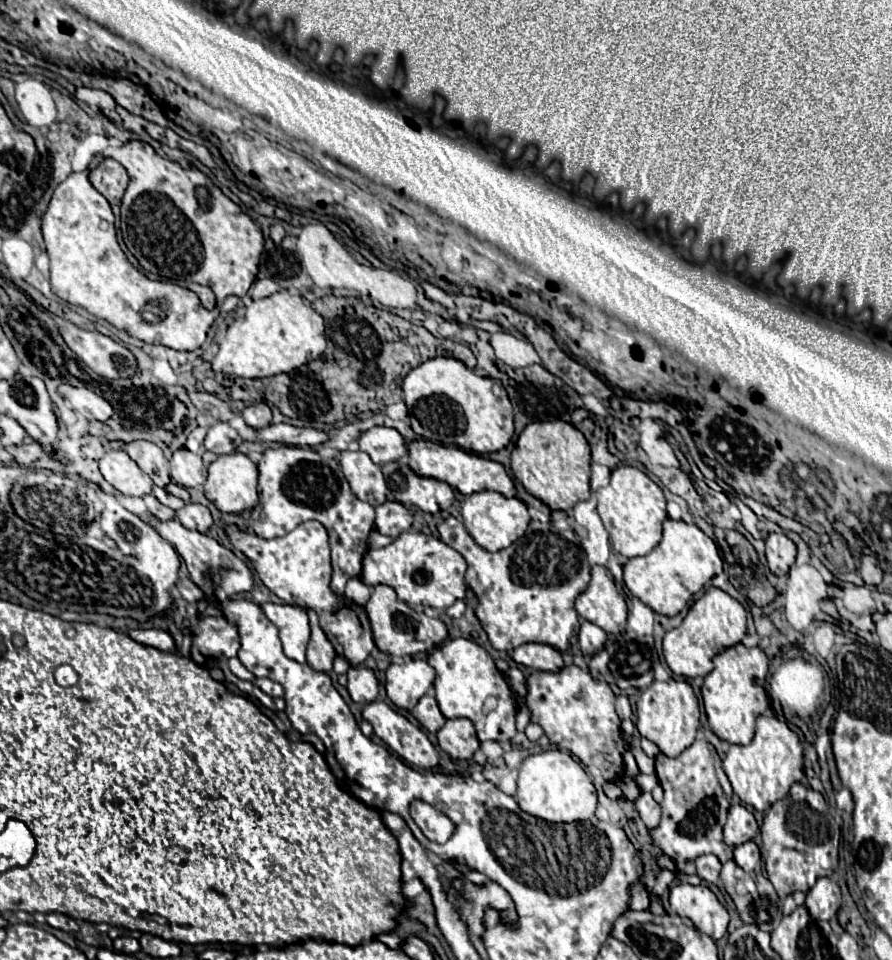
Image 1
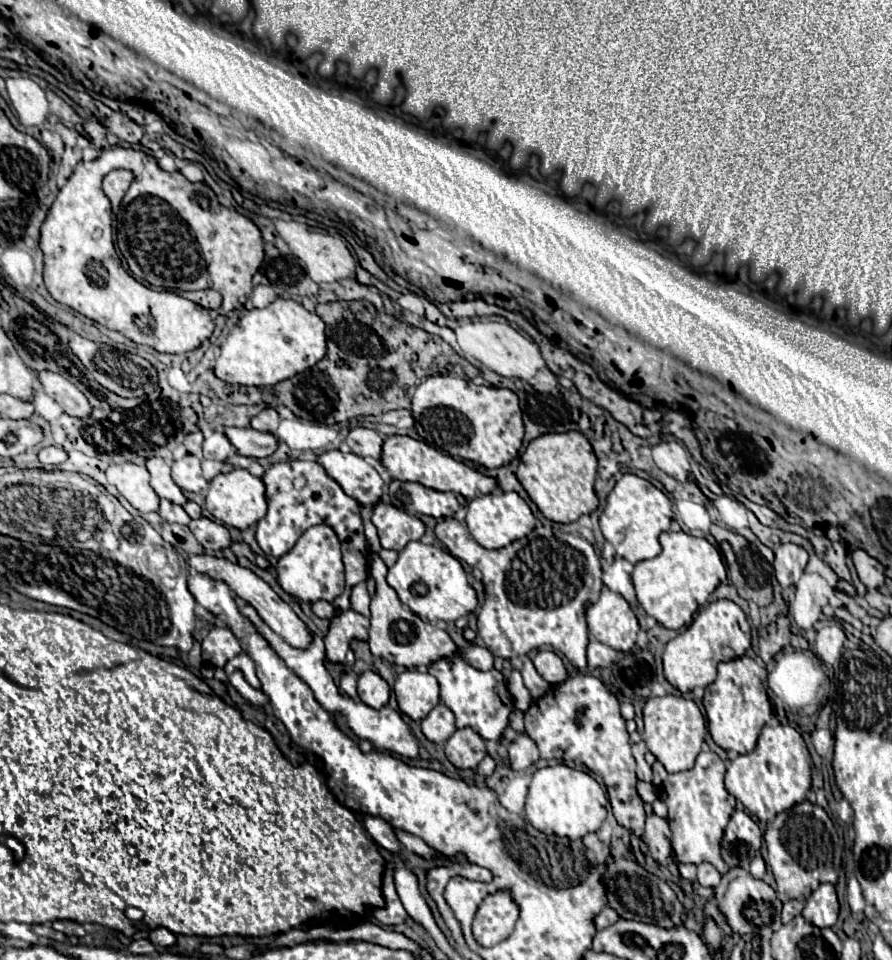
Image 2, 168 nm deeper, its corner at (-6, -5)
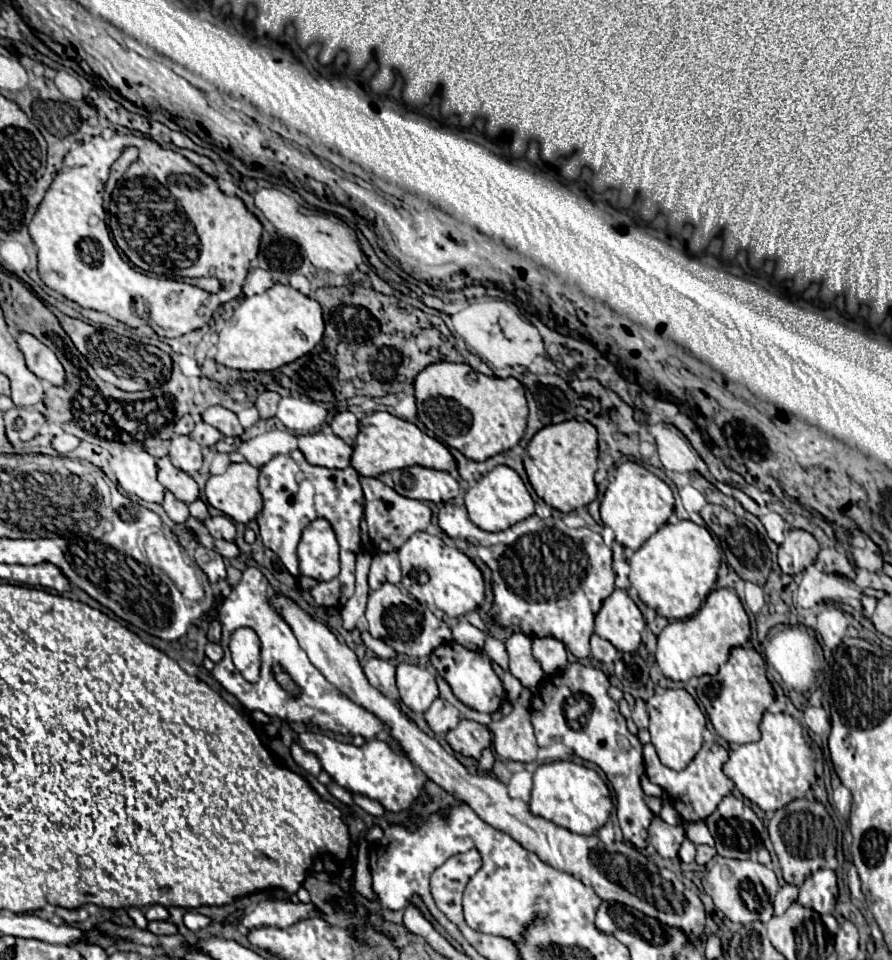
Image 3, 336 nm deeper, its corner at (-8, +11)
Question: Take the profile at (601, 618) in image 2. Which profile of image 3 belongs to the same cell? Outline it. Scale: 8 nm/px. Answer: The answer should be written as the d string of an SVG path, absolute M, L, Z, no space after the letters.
M614 590L596 616L596 634L610 640L620 652L636 652L642 642L646 622L624 590Z

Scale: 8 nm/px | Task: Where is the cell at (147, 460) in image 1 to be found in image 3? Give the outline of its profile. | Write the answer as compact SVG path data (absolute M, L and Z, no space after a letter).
M168 456L158 460L158 482L164 488L168 488L184 504L192 504L200 498L200 490L198 490L198 484L194 482L194 478L190 478L186 472L174 468L172 462L168 460Z

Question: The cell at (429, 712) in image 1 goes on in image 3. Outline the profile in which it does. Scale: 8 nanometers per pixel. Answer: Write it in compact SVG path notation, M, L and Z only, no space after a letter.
M436 698L432 702L432 706L424 712L424 718L426 718L428 726L434 730L434 734L446 734L448 730L458 726L460 712L452 704Z

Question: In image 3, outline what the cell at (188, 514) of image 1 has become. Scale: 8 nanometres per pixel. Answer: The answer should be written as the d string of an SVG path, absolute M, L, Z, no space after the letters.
M226 516L208 518L204 526L208 528L208 532L210 532L214 538L222 538L222 540L234 540L234 538L236 538L236 526L234 526L232 520L226 518Z

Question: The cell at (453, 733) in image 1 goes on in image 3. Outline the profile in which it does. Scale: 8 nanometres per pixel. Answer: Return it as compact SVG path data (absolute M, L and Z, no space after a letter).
M460 720L454 730L446 734L446 742L450 748L462 756L480 760L480 754L484 748L492 746L492 734L486 726L474 722L474 720Z

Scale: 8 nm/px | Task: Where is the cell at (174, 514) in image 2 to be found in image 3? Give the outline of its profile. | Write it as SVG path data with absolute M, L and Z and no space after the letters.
M166 492L164 496L164 502L162 502L162 508L166 510L166 514L170 516L170 520L174 520L176 524L182 524L190 518L188 514L188 506L182 504L180 500L174 500L174 496L170 496L170 492Z

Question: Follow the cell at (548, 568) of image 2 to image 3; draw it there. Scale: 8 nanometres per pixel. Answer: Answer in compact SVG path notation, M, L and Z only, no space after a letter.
M444 504L438 512L438 524L440 528L450 536L450 538L460 538L460 540L466 540L466 542L472 542L474 548L476 548L476 554L482 558L482 562L492 570L492 590L494 590L494 614L496 614L496 622L504 628L518 628L520 632L524 632L526 636L530 638L542 638L542 636L552 636L556 640L560 640L578 660L586 660L590 658L590 636L594 634L594 618L596 618L596 612L600 610L602 602L614 592L614 578L616 578L616 572L612 568L612 550L602 542L602 536L592 532L590 528L568 528L560 518L538 518L538 516L530 516L514 526L510 526L508 530L502 530L502 532L486 532L486 530L480 530L470 518L468 518L468 512L464 506L456 506L456 504Z

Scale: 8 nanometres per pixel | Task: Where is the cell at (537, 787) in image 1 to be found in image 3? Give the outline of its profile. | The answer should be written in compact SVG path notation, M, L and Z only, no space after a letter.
M560 760L542 764L534 772L534 788L530 798L530 812L534 816L564 826L570 832L590 836L596 834L606 824L610 810L612 810L612 794L604 784L604 780L592 768Z

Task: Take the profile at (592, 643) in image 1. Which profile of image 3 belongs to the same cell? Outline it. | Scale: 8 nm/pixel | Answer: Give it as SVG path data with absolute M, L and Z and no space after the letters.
M596 634L590 638L590 646L592 646L592 658L598 660L598 662L612 664L616 660L616 656L618 656L618 650L608 640L602 640Z

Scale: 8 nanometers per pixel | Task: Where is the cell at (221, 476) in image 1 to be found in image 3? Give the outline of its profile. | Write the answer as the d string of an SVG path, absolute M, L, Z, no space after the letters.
M248 462L230 464L222 476L210 476L206 482L206 498L234 522L248 524L262 510L258 470Z

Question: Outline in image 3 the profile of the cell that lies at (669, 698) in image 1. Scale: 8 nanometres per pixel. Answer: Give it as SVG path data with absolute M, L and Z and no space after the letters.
M662 690L648 700L648 716L648 732L652 736L652 744L658 752L660 762L672 770L686 768L702 746L702 732L706 726L706 718L694 698L686 690Z

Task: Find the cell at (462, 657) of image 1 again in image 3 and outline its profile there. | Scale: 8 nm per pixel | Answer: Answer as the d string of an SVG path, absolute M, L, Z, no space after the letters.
M450 642L450 644L444 644L444 646L438 646L432 654L430 654L430 664L438 670L438 674L452 686L452 692L454 696L464 702L466 706L478 710L478 712L486 712L486 714L492 714L496 712L502 702L506 700L506 690L500 682L500 678L496 676L494 668L492 668L492 662L490 658L484 654L484 652L474 652L474 650L468 650L456 642Z

